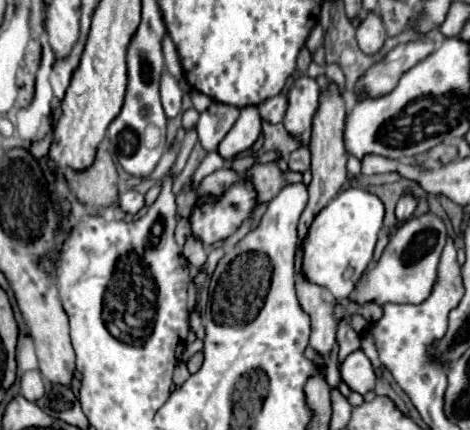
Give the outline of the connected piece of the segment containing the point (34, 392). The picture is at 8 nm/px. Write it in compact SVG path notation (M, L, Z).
M37 370L23 374L23 378L21 378L21 394L23 394L29 402L37 402L39 398L45 396L45 386L43 386L41 374L39 374Z

